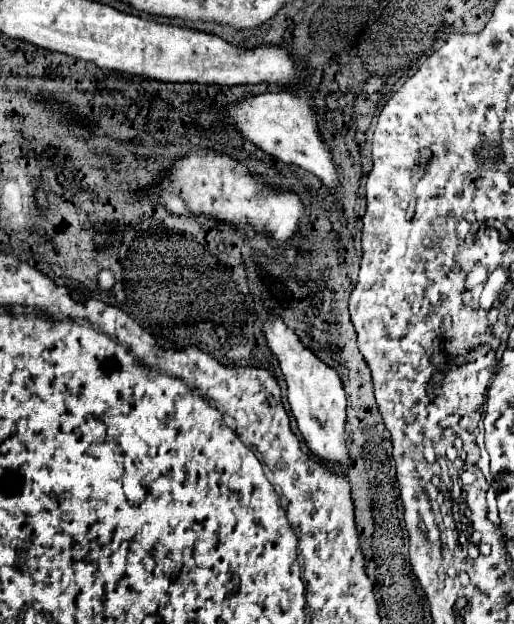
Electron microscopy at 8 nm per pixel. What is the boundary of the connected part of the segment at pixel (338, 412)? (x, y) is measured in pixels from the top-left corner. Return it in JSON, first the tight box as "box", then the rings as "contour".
{"box":[262,311,348,463],"contour":[[[268,311],[266,325],[262,327],[262,335],[266,337],[266,343],[270,351],[278,357],[280,369],[284,373],[286,385],[288,385],[288,403],[290,411],[296,419],[296,425],[300,433],[304,435],[310,451],[326,461],[338,461],[348,463],[348,451],[346,451],[346,395],[342,389],[342,381],[334,369],[330,369],[326,363],[322,363],[302,341],[298,335],[286,327],[286,323]]]}

